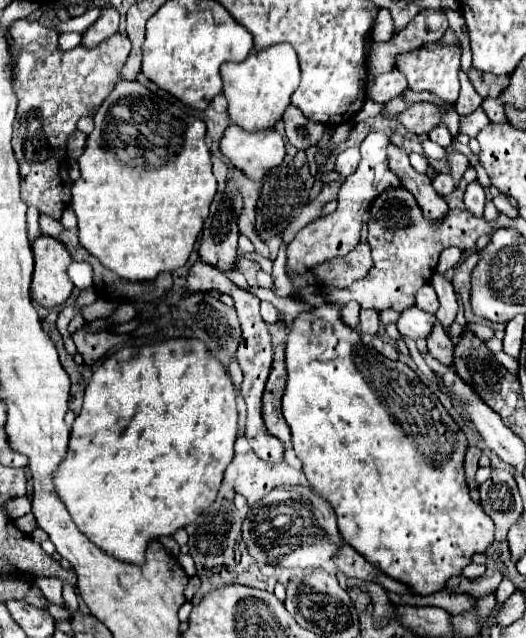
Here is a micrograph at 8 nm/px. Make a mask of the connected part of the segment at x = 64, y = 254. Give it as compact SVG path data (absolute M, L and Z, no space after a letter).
M40 236L32 242L34 250L34 276L30 294L44 308L60 306L72 292L66 268L72 262L66 246L50 236Z

